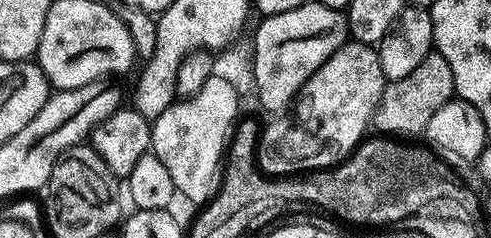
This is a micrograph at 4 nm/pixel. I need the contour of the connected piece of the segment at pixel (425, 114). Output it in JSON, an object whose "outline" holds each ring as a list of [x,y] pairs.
{"outline":[[[435,51],[425,55],[418,67],[397,81],[388,81],[384,86],[384,94],[376,108],[376,114],[372,116],[372,125],[375,132],[380,135],[391,135],[396,139],[416,139],[423,134],[426,123],[430,123],[430,118],[448,101],[453,100],[456,88],[454,87],[454,75],[450,71],[450,63],[442,59],[442,55]]]}

